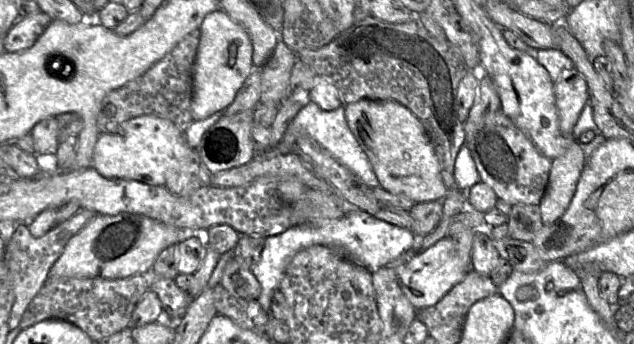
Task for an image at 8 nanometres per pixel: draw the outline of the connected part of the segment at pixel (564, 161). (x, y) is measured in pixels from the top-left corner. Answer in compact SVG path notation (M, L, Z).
M573 141L562 156L552 160L547 187L540 203L543 225L553 224L566 212L584 165L585 155L577 141Z

